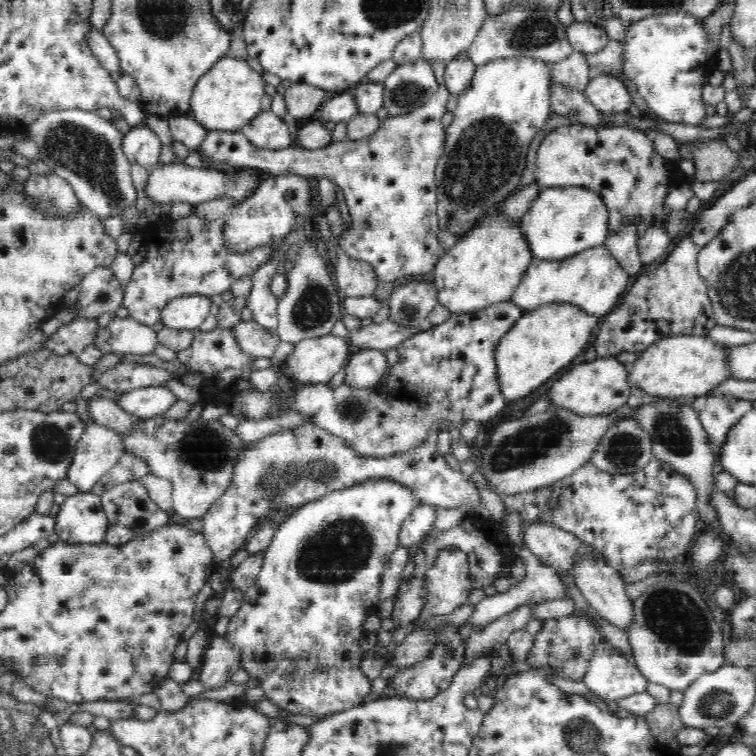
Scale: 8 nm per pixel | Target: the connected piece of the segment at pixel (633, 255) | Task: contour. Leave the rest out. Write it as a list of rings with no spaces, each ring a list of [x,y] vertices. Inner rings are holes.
[[[630,225],[608,236],[604,244],[610,251],[610,256],[614,257],[615,264],[618,264],[627,276],[640,274],[640,268],[643,266],[637,242],[638,232],[634,225]]]

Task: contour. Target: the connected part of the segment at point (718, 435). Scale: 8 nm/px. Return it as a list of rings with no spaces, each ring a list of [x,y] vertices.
[[[720,394],[695,397],[693,409],[707,432],[709,442],[719,454],[723,443],[726,442],[730,429],[737,424],[743,414],[752,410],[752,401],[736,398],[732,394]]]

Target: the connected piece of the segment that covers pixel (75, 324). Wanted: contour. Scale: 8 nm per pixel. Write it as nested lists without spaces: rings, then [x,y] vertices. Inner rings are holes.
[[[74,317],[48,337],[43,348],[60,356],[78,356],[86,347],[96,346],[99,332],[98,319]]]

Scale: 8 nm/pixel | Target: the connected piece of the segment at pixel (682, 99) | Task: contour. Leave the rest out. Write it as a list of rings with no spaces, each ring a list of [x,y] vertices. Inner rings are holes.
[[[668,13],[661,15],[654,15],[653,17],[643,18],[637,21],[630,22],[629,26],[627,26],[625,32],[625,41],[622,44],[623,47],[623,72],[626,75],[626,78],[630,80],[630,82],[634,82],[634,86],[636,86],[636,90],[638,94],[646,101],[646,104],[654,112],[658,118],[668,121],[670,123],[682,123],[682,124],[690,124],[690,125],[702,125],[703,120],[707,117],[706,115],[706,105],[704,101],[702,101],[702,88],[707,84],[702,83],[701,77],[708,75],[708,73],[712,72],[715,67],[716,59],[718,58],[717,52],[710,52],[710,43],[708,42],[708,35],[706,30],[702,25],[703,18],[696,18],[688,13]]]

